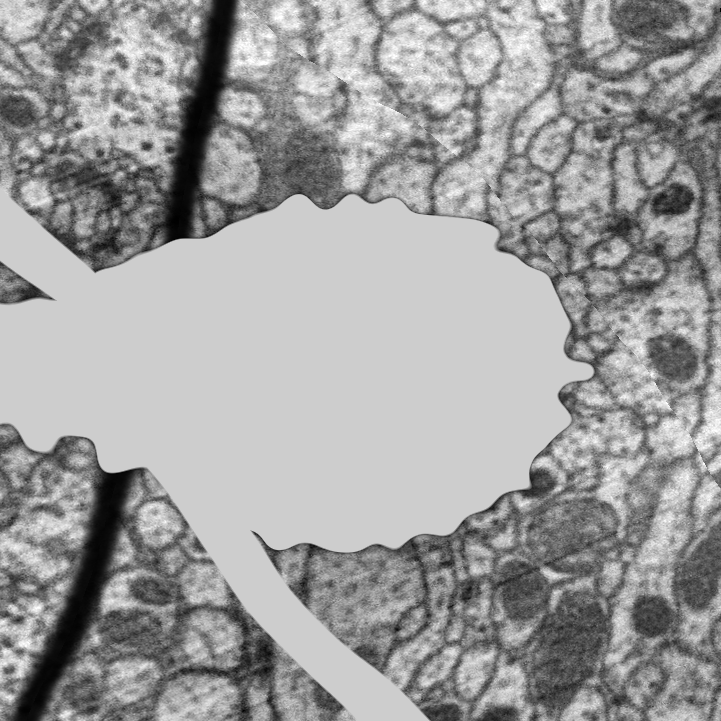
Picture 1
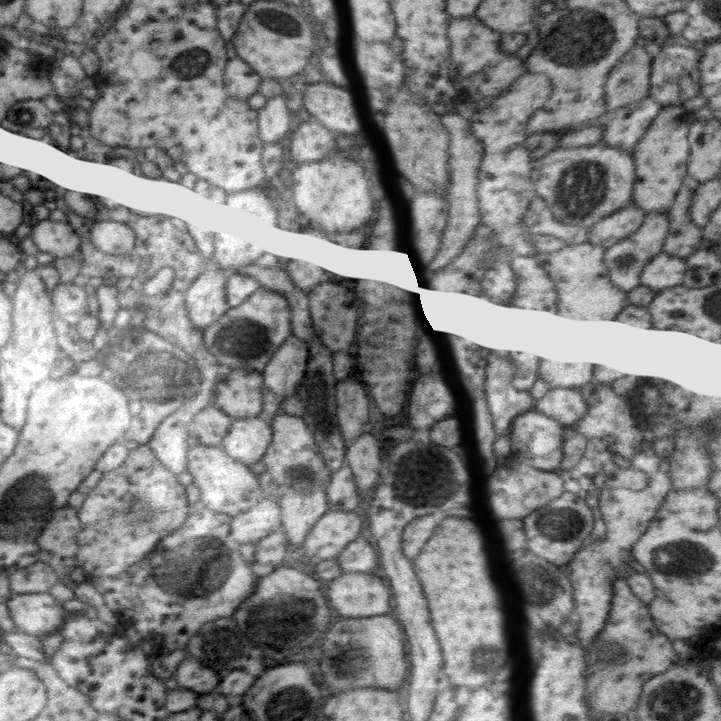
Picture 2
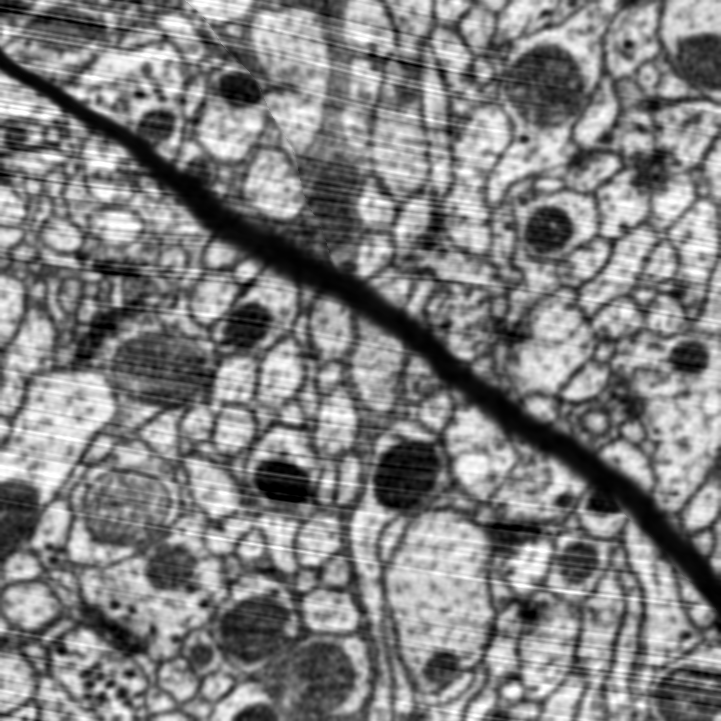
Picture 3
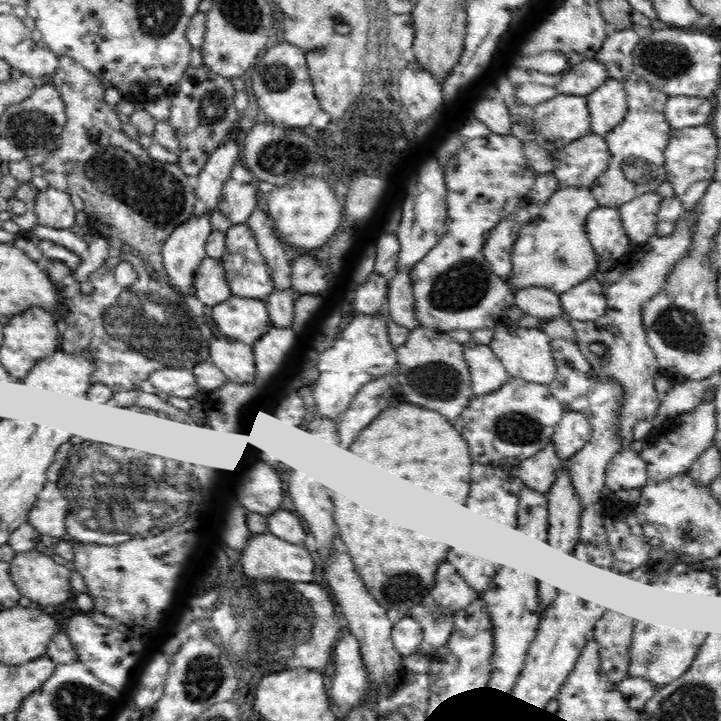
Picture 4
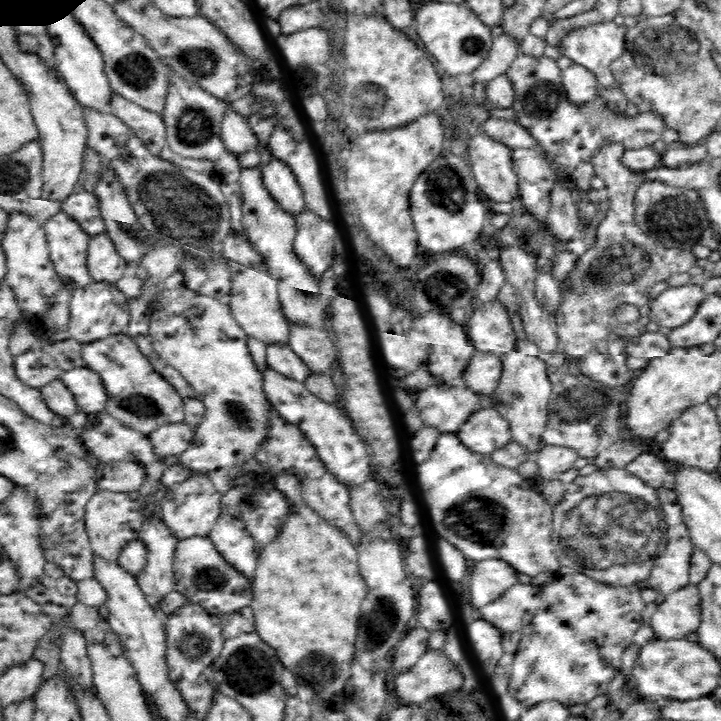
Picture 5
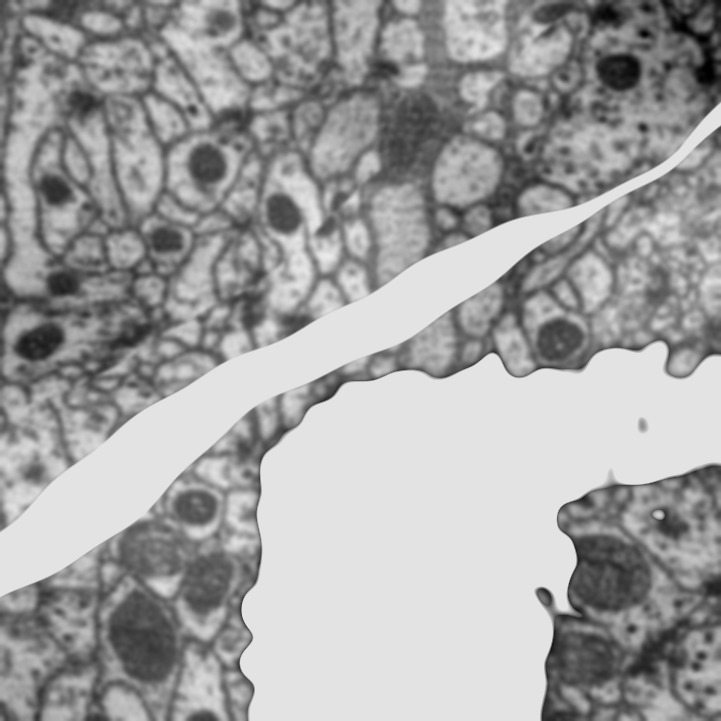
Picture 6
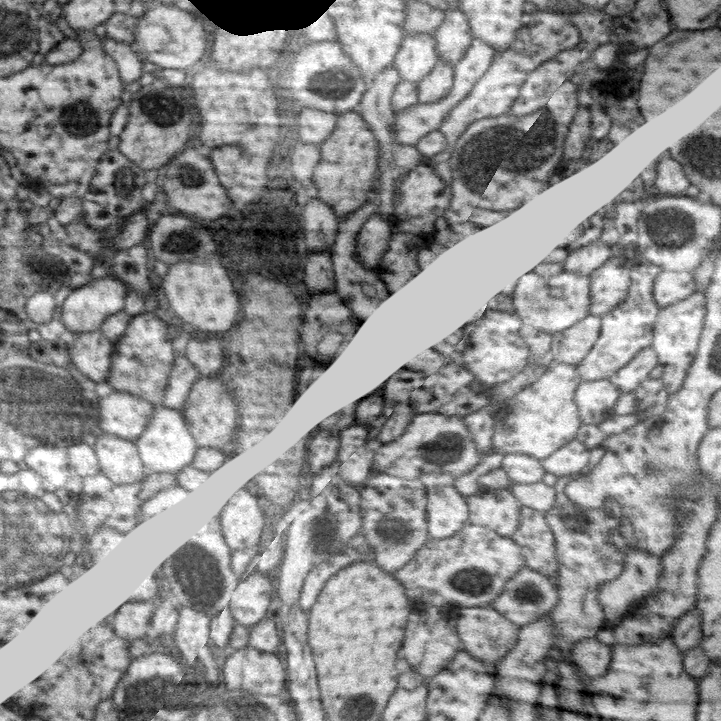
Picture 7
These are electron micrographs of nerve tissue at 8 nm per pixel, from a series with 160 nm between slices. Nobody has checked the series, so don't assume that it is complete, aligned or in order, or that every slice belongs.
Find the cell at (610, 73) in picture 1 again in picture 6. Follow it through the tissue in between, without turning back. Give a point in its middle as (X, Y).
(98, 21)

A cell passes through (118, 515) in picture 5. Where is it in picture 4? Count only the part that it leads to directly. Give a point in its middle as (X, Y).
(578, 389)

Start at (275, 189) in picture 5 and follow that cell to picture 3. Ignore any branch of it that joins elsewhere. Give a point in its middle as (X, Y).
(414, 220)

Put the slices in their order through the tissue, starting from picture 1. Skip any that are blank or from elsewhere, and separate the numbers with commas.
1, 6, 2, 3, 7, 4, 5

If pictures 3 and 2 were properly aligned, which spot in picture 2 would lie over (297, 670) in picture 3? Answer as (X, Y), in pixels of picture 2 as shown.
(333, 656)

